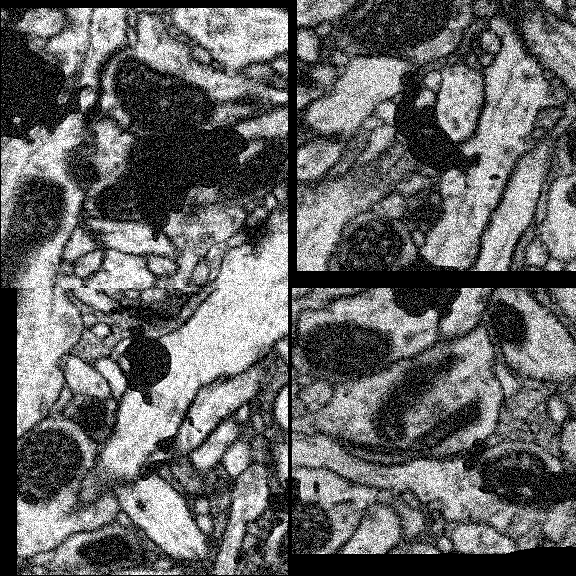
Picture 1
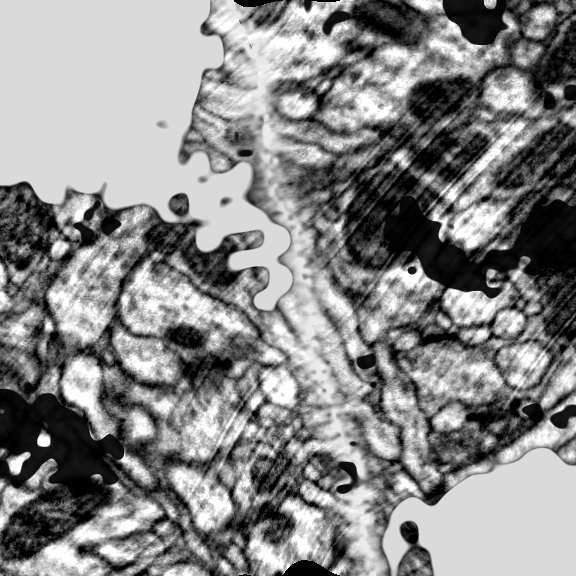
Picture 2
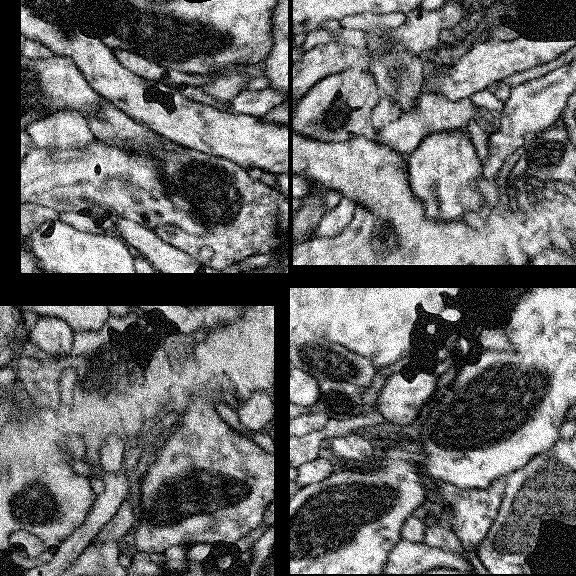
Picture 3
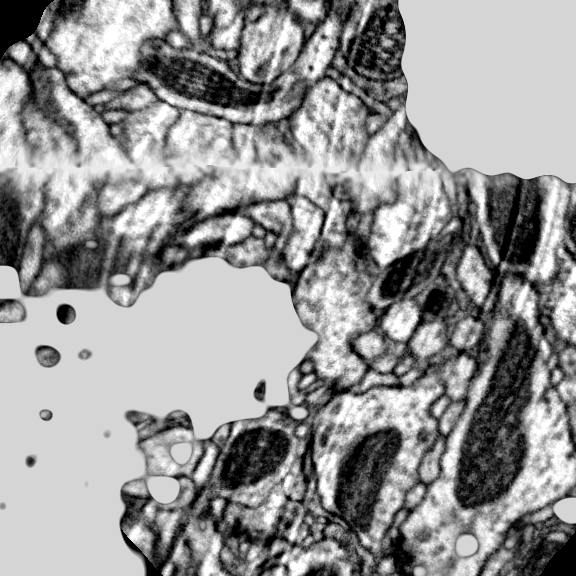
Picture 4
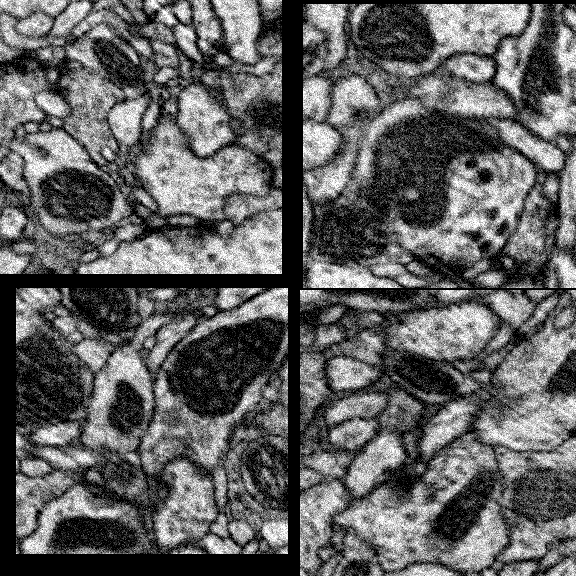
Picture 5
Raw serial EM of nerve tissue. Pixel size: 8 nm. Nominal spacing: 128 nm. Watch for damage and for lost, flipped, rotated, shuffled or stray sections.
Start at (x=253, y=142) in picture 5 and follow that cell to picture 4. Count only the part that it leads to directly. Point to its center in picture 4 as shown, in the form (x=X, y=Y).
(x=406, y=364)

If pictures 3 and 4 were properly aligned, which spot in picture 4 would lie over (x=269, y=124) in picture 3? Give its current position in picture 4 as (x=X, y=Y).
(x=159, y=192)

